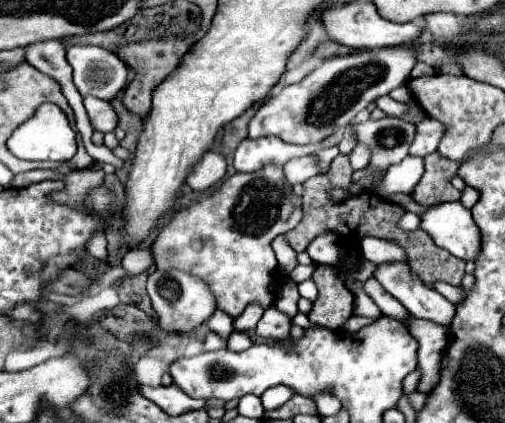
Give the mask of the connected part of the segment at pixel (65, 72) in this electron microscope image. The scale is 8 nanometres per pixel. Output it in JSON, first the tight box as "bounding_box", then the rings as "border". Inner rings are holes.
{"bounding_box":[24,39,124,169],"border":[[[50,39],[50,41],[32,43],[32,45],[24,47],[24,49],[26,49],[26,61],[28,61],[30,65],[34,65],[34,67],[36,67],[36,69],[40,69],[42,73],[46,73],[46,75],[54,77],[54,79],[62,85],[64,97],[68,99],[68,103],[70,103],[70,107],[72,107],[74,111],[75,126],[82,137],[86,151],[90,153],[90,157],[92,157],[94,161],[98,161],[98,163],[110,163],[110,165],[114,165],[116,169],[120,169],[120,167],[124,165],[124,161],[120,161],[118,157],[114,157],[114,155],[112,155],[112,151],[110,151],[110,149],[106,149],[104,145],[94,145],[91,141],[94,129],[90,125],[90,120],[85,107],[82,105],[82,95],[78,93],[78,89],[74,89],[74,83],[72,83],[72,69],[70,69],[70,63],[66,61],[66,45],[64,45],[62,41],[58,41],[58,39]]]}

